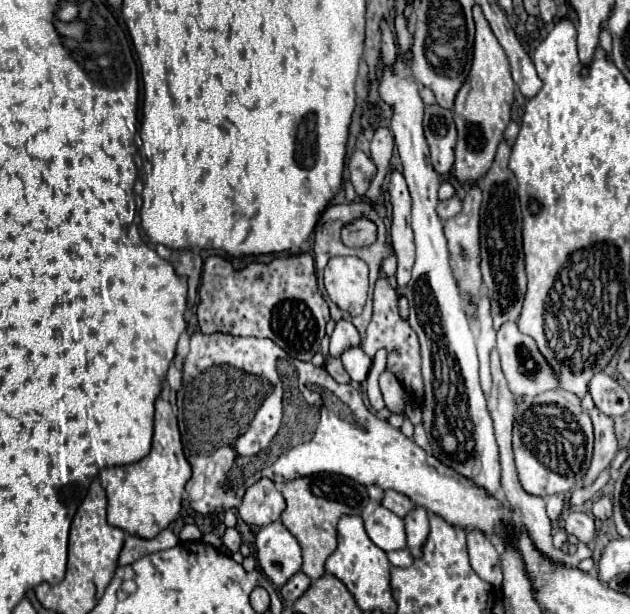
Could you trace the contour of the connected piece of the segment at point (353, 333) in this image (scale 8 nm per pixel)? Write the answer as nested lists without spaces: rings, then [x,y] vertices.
[[[340,319],[336,323],[334,333],[330,335],[330,355],[332,357],[340,357],[344,349],[354,347],[354,345],[360,345],[360,333],[352,325],[352,321]]]

